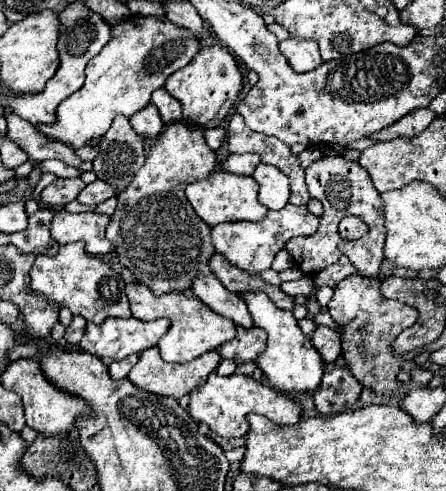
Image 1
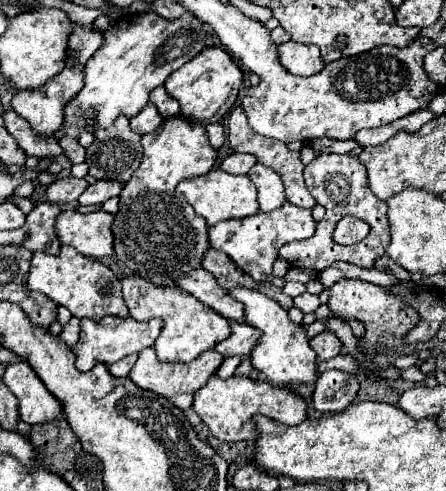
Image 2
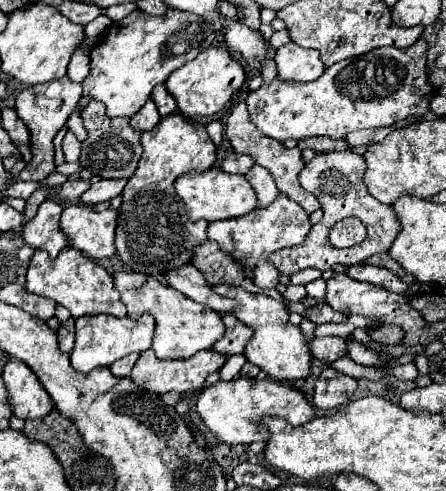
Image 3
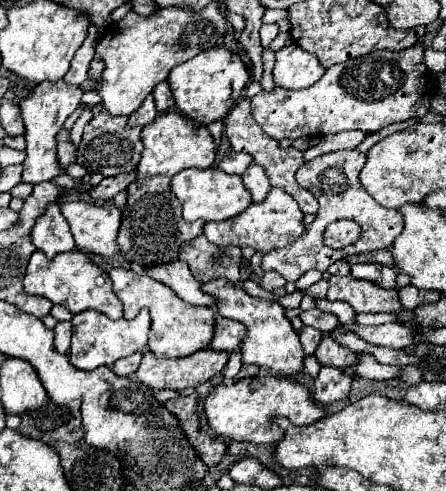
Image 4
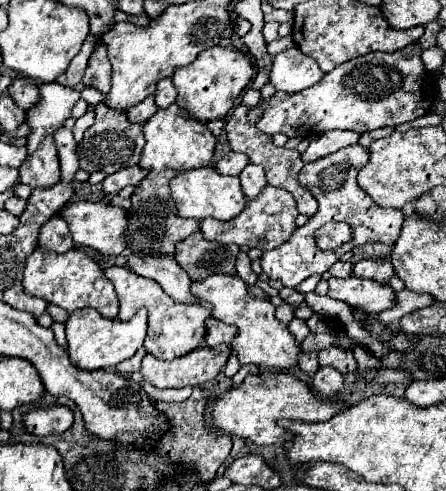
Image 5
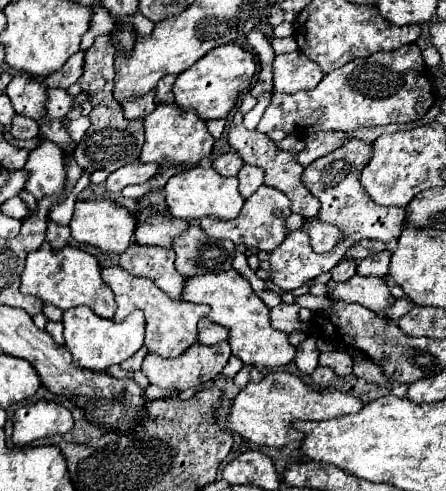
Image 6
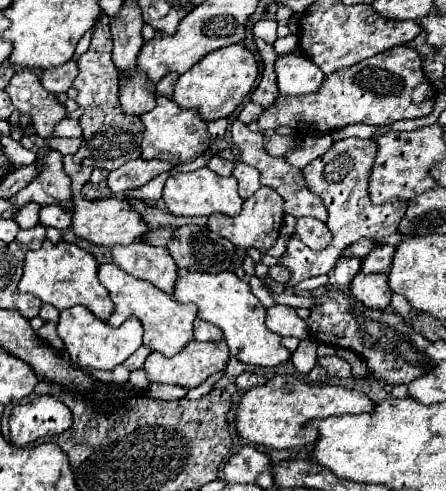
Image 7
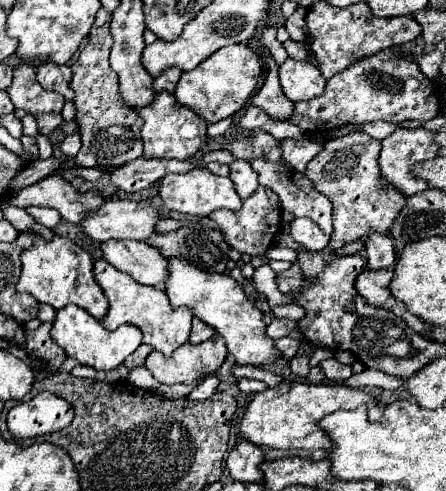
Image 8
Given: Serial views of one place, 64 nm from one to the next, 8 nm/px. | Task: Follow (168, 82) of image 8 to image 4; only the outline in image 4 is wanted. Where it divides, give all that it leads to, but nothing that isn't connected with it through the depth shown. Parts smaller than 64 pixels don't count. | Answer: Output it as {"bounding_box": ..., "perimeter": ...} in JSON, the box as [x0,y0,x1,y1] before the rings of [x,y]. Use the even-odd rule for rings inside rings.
{"bounding_box":[154,82,174,112],"perimeter":[[[160,82],[154,88],[154,100],[156,100],[158,112],[166,112],[166,110],[170,110],[174,106],[174,98],[172,98],[172,90],[170,90],[168,82]]]}

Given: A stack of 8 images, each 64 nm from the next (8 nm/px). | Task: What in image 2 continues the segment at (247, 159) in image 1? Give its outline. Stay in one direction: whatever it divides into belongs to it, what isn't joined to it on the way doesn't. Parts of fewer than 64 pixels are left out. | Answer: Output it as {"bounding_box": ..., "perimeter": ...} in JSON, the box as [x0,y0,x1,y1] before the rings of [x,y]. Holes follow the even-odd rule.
{"bounding_box":[220,154,256,174],"perimeter":[[[230,154],[228,158],[224,158],[220,168],[230,174],[248,174],[254,164],[256,164],[256,156],[252,154]]]}

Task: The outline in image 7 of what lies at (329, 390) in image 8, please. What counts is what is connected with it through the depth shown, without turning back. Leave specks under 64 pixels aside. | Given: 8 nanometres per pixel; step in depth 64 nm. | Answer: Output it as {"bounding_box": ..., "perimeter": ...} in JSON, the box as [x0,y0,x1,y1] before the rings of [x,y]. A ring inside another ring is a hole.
{"bounding_box":[236,376,374,450],"perimeter":[[[274,376],[266,382],[266,386],[244,392],[236,412],[236,428],[244,440],[256,446],[270,446],[276,450],[314,446],[318,432],[306,430],[306,424],[314,418],[326,418],[340,412],[374,412],[374,404],[358,390],[340,386],[314,386],[304,384],[294,376]]]}

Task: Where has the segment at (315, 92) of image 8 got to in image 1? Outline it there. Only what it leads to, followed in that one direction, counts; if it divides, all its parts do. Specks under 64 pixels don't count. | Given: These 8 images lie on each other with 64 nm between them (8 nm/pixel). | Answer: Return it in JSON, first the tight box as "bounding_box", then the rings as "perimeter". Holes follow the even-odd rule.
{"bounding_box":[280,38,322,72],"perimeter":[[[288,38],[280,42],[280,52],[296,72],[310,72],[322,64],[318,44],[304,38]]]}

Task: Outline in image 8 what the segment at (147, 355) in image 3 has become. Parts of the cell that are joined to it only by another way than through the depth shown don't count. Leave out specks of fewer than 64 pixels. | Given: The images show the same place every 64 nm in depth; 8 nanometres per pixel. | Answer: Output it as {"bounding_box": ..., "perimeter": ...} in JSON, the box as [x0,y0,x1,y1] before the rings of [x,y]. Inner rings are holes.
{"bounding_box":[144,336,228,384],"perimeter":[[[212,336],[200,344],[182,344],[172,356],[164,356],[162,352],[150,352],[144,366],[152,372],[152,376],[162,384],[178,384],[192,382],[202,374],[214,374],[228,350],[222,336]]]}

